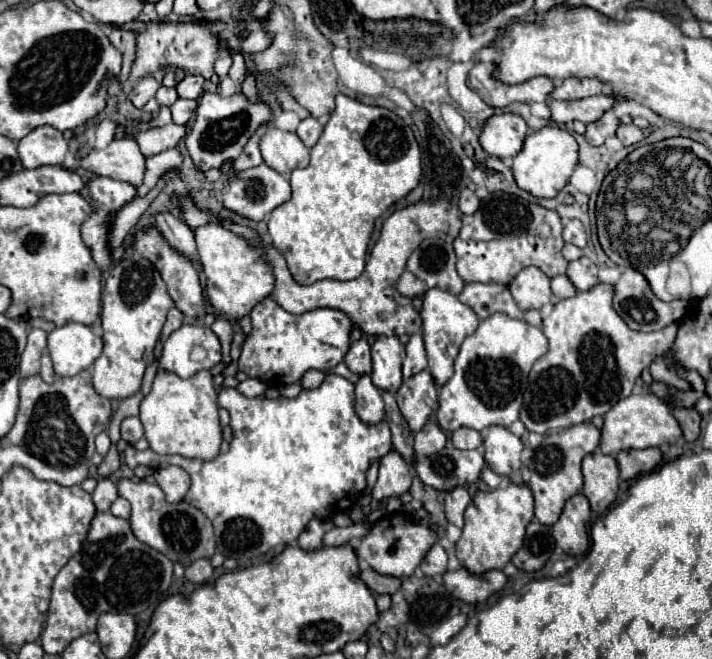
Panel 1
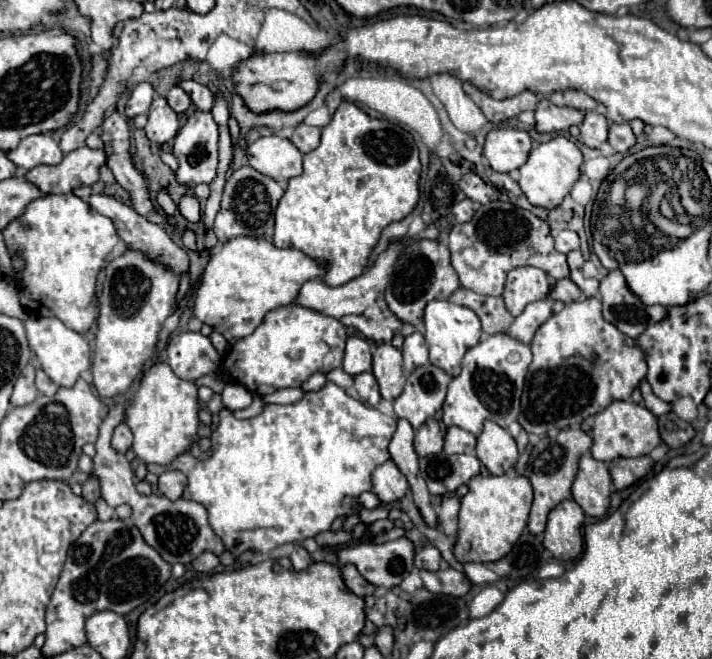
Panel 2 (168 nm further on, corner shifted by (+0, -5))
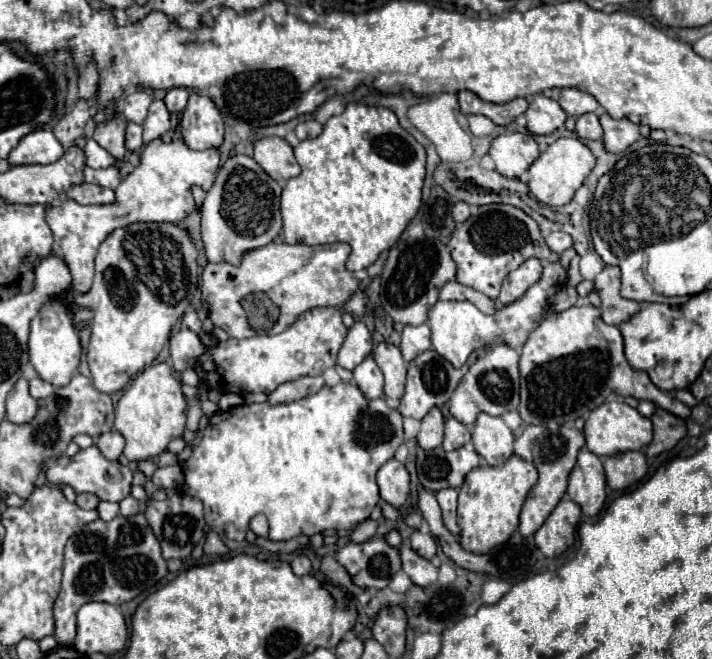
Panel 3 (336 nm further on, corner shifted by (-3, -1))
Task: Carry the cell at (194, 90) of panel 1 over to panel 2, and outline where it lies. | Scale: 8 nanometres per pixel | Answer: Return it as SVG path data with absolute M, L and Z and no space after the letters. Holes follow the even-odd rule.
M175 86L175 88L171 88L169 94L167 94L167 104L169 104L177 114L181 114L181 112L185 112L185 110L191 106L191 100L189 100L189 96L185 94L185 90L181 90L179 86Z

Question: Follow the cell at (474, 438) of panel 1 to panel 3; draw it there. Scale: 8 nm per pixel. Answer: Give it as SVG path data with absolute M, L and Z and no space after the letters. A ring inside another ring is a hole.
M448 418L446 420L446 428L444 428L444 448L450 452L450 450L456 450L456 448L462 448L464 444L470 442L470 428L460 424L456 418Z

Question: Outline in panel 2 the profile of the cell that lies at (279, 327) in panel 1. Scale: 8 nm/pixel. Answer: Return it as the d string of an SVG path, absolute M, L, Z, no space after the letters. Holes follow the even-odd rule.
M291 304L269 312L251 336L237 340L225 356L225 370L231 381L243 384L255 396L271 394L281 388L299 388L311 374L327 374L341 366L345 340L345 326L339 320Z

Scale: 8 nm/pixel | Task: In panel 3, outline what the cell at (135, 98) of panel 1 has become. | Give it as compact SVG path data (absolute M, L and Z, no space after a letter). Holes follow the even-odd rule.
M136 90L134 94L126 96L122 102L120 102L120 112L130 120L130 122L138 122L142 124L146 120L146 114L148 114L148 108L152 104L152 96L146 92L146 90Z

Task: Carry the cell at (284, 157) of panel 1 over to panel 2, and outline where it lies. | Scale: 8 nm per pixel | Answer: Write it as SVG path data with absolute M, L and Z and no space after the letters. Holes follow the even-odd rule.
M275 134L255 140L247 148L247 158L257 172L277 182L287 182L303 172L303 154L287 138Z

